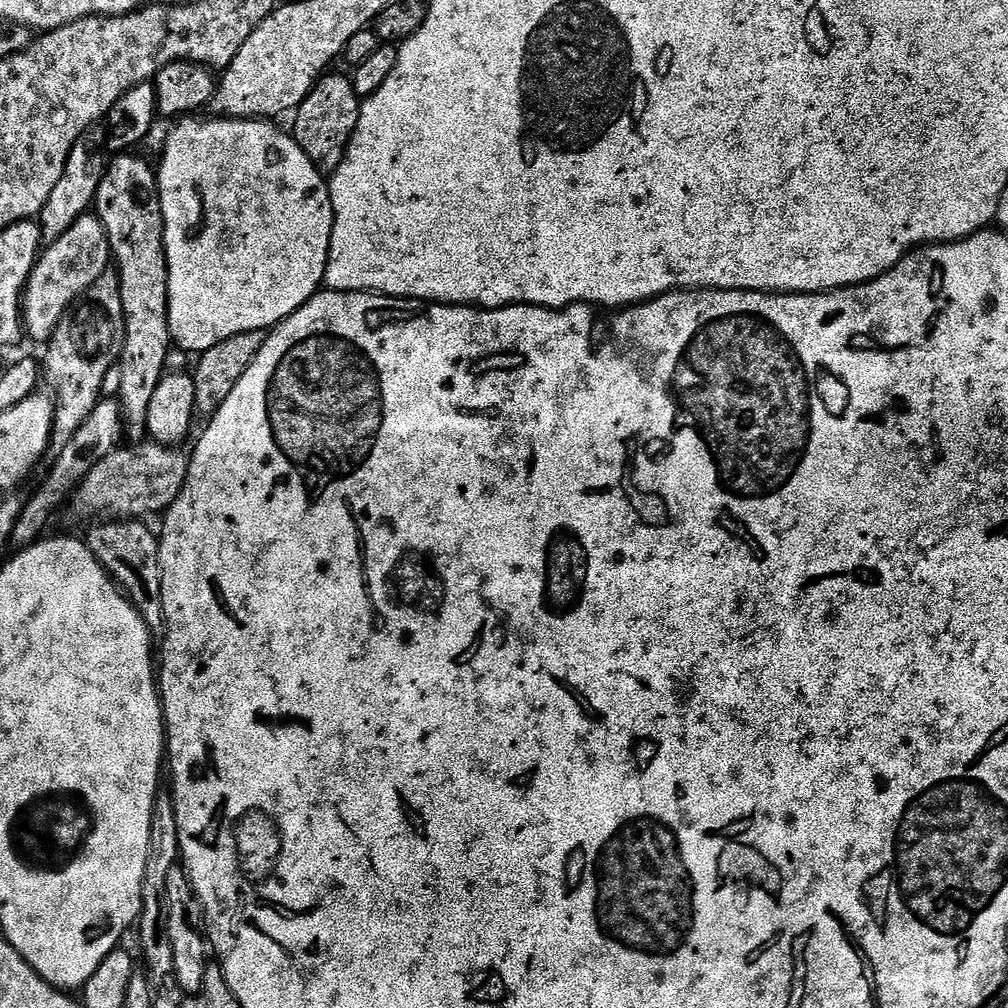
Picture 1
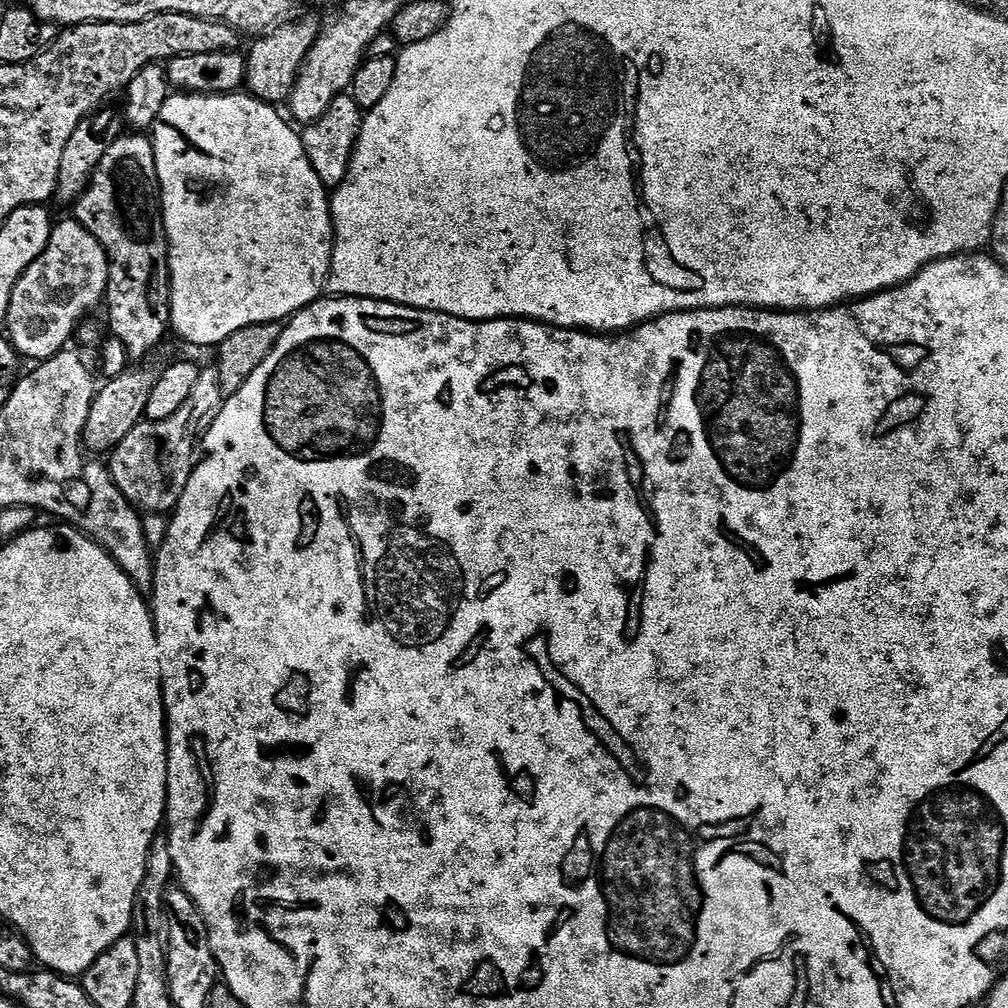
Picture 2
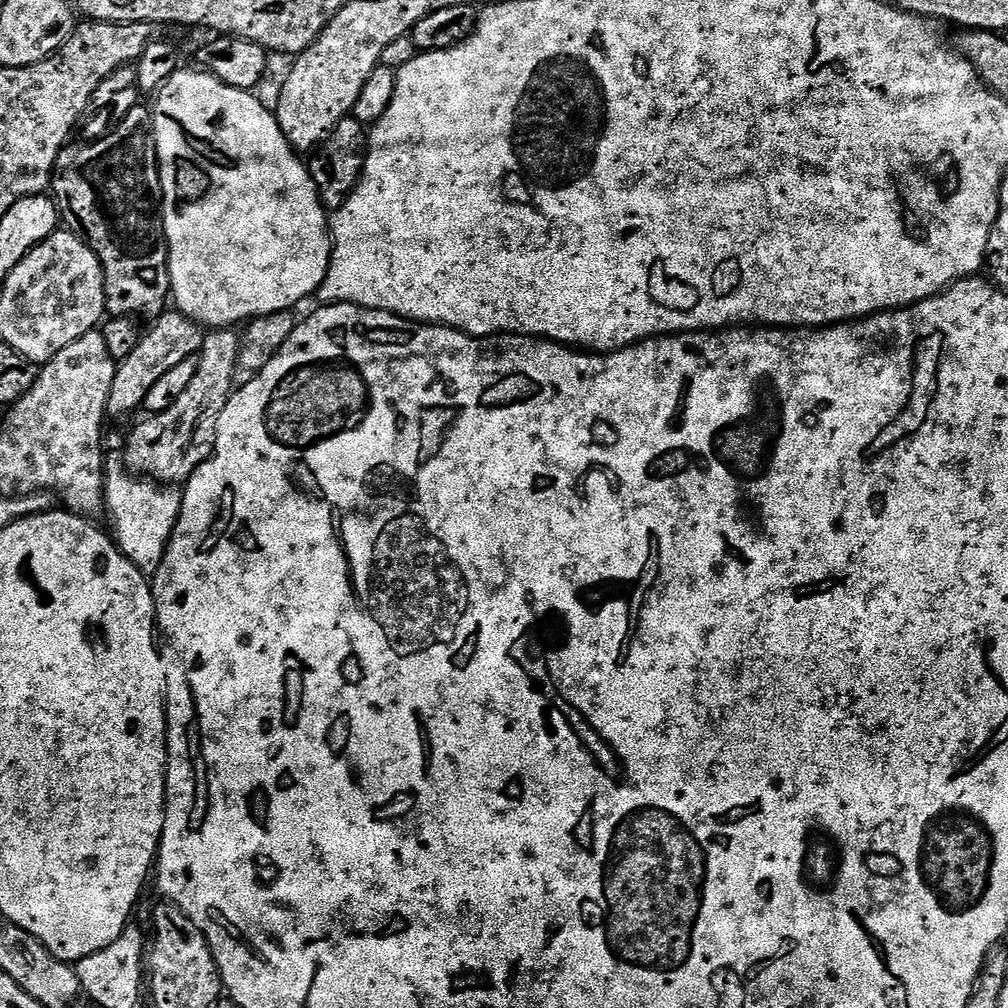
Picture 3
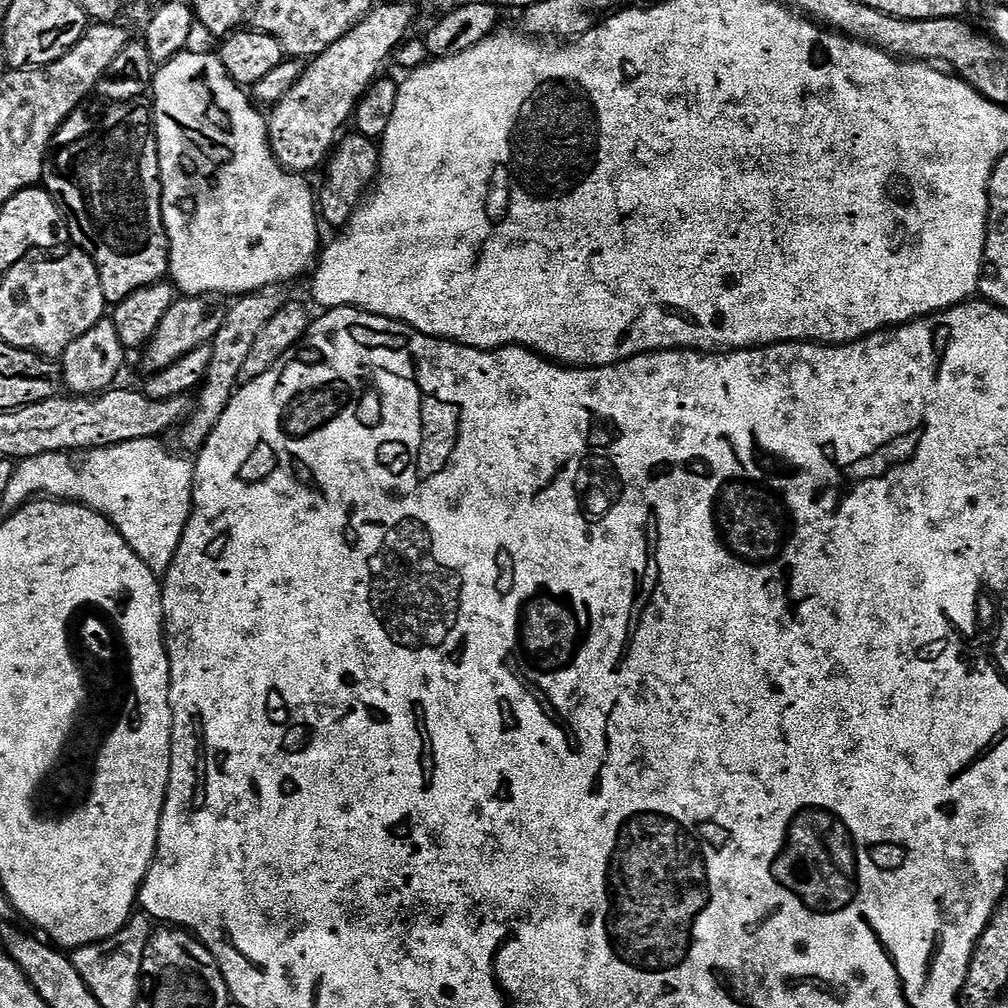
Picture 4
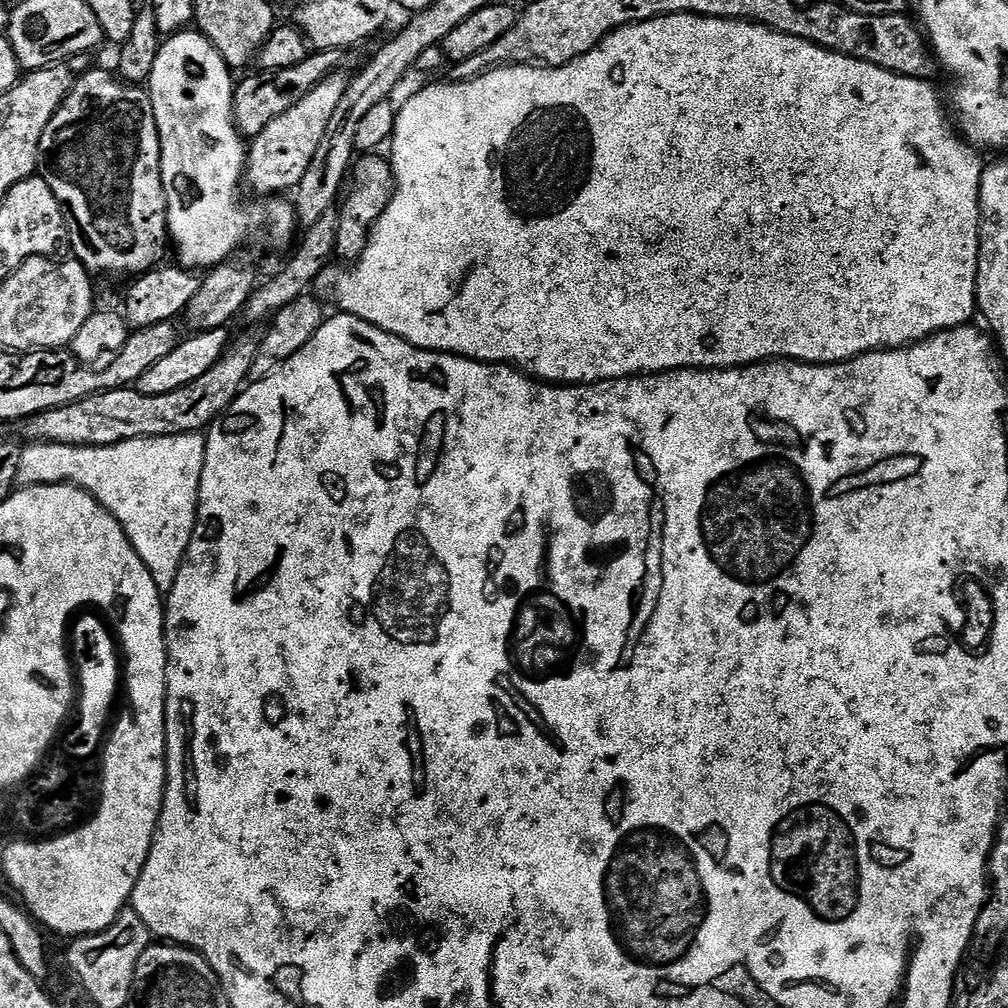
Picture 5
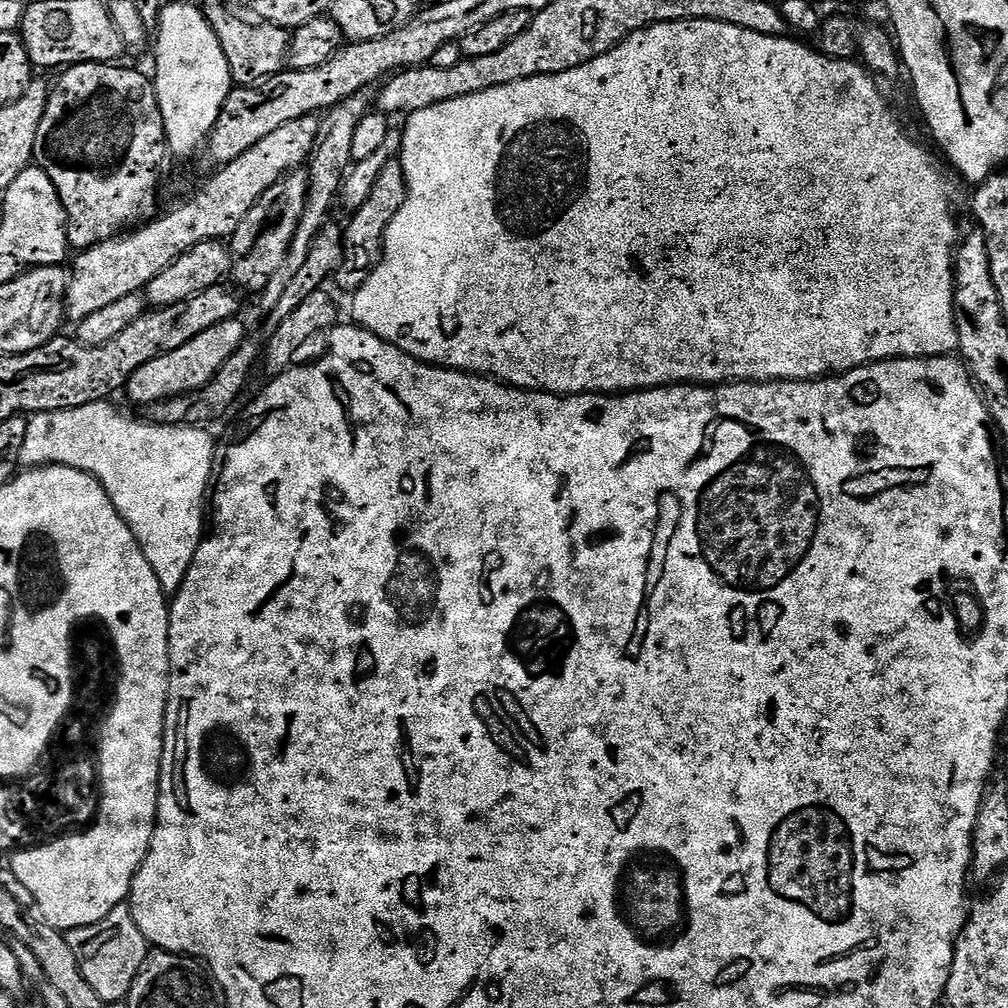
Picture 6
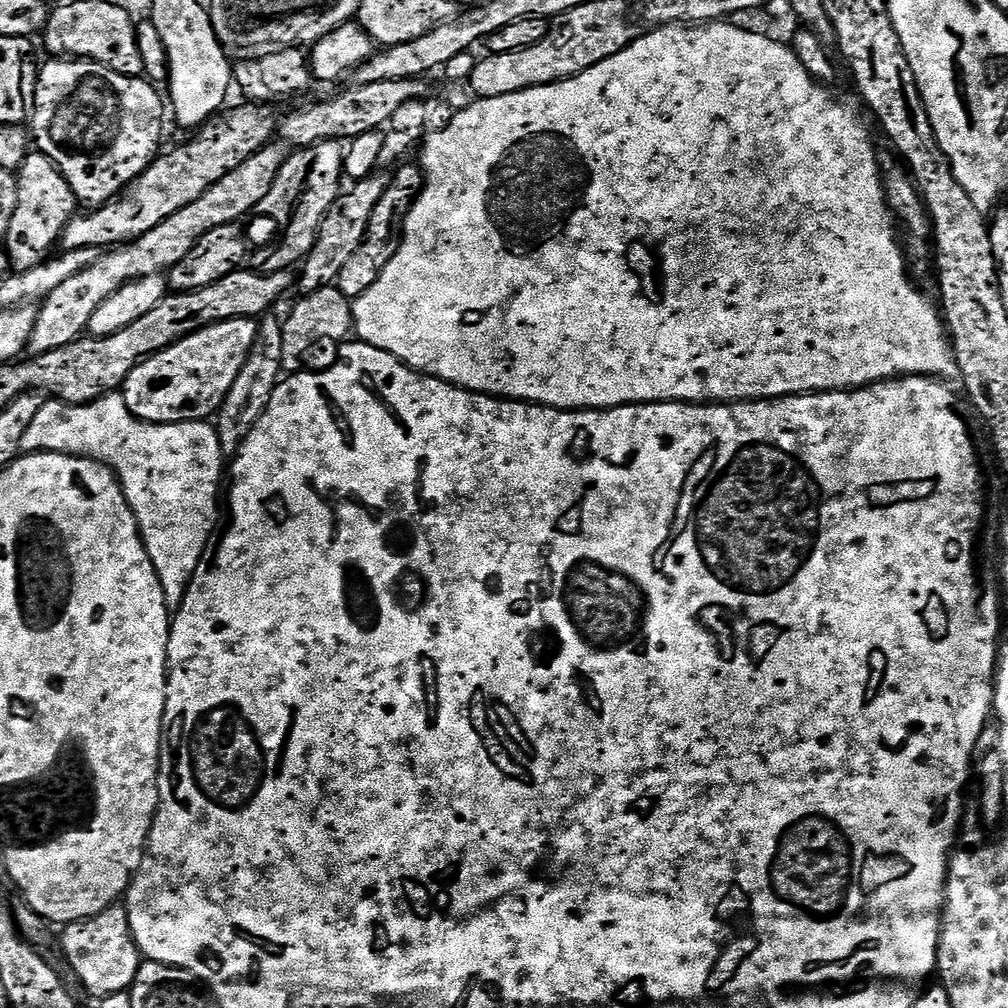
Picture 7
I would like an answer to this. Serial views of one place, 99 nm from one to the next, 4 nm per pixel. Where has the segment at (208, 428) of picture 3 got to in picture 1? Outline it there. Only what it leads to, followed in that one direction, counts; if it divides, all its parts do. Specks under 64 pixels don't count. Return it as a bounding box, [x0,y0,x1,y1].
[71,442,189,518]

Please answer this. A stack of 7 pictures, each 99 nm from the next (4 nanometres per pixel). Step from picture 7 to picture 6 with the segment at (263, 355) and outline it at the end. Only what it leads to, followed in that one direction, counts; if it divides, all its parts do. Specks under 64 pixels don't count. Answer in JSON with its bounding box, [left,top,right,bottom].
[256,90,373,318]

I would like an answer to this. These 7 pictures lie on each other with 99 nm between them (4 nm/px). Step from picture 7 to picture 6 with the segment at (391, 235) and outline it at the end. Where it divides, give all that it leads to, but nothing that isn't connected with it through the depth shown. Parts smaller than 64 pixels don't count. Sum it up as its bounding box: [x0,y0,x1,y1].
[334,159,408,294]

